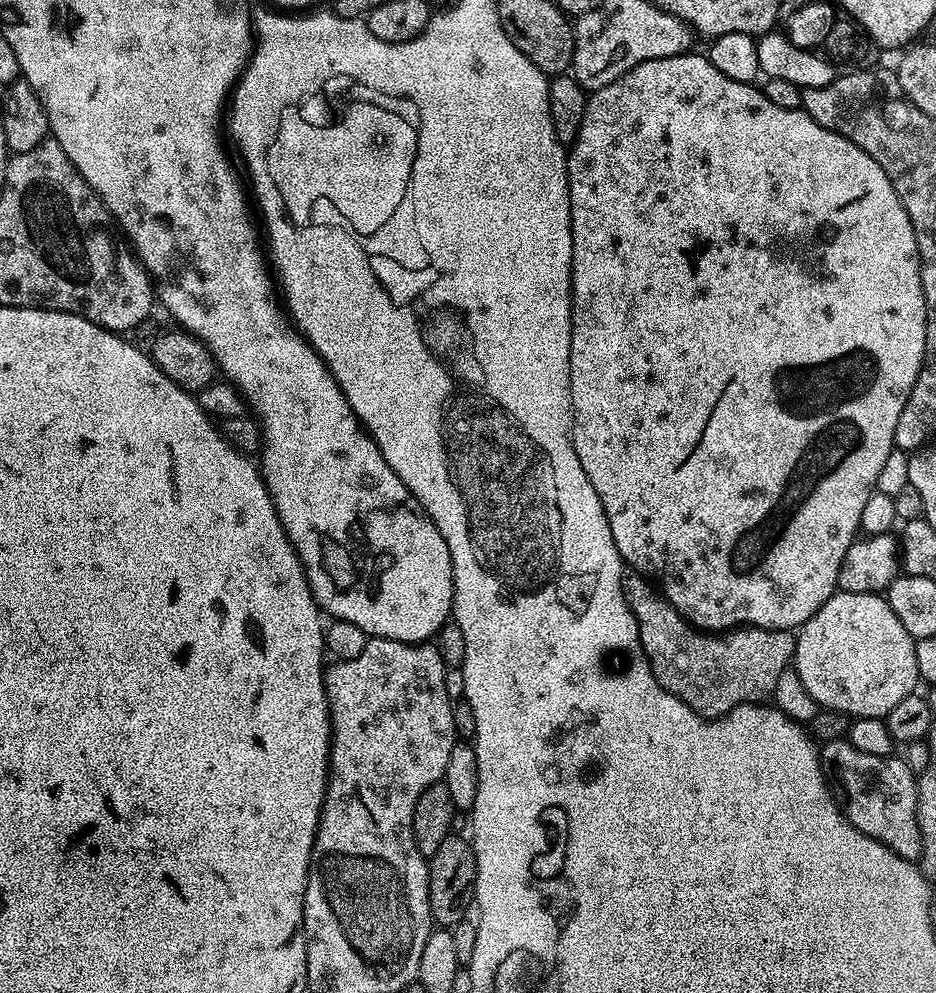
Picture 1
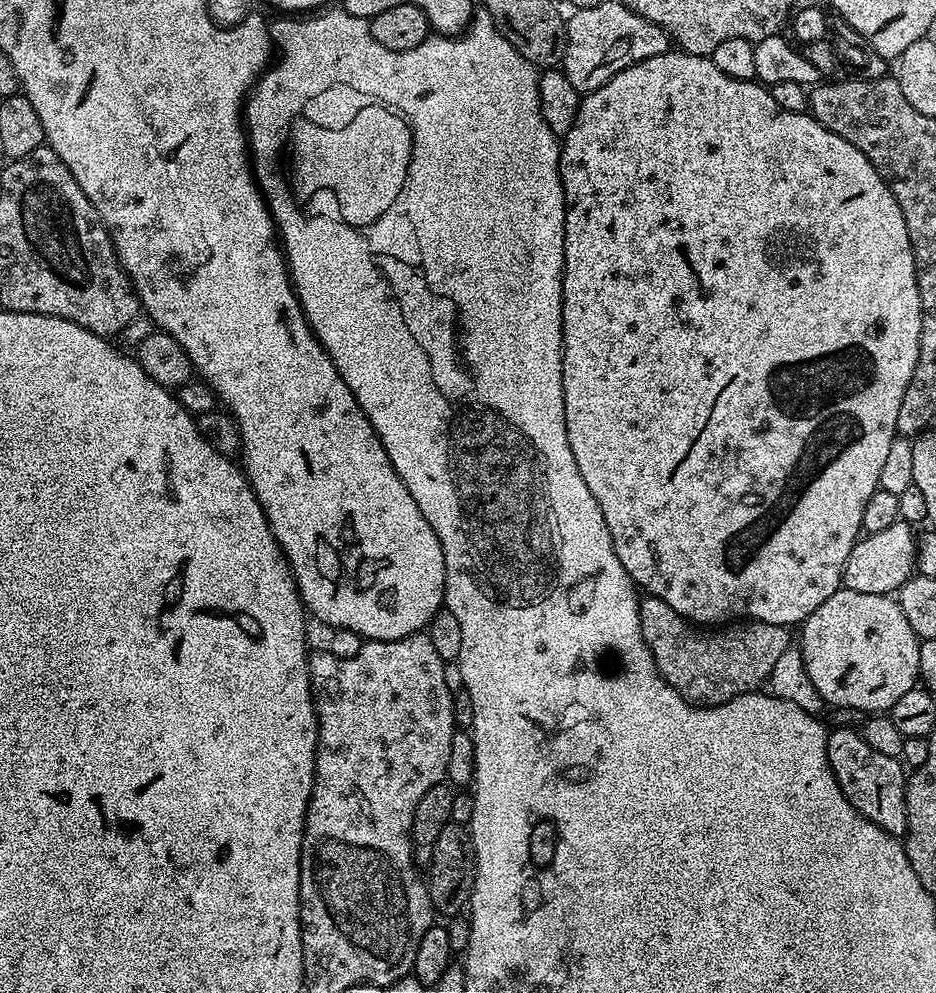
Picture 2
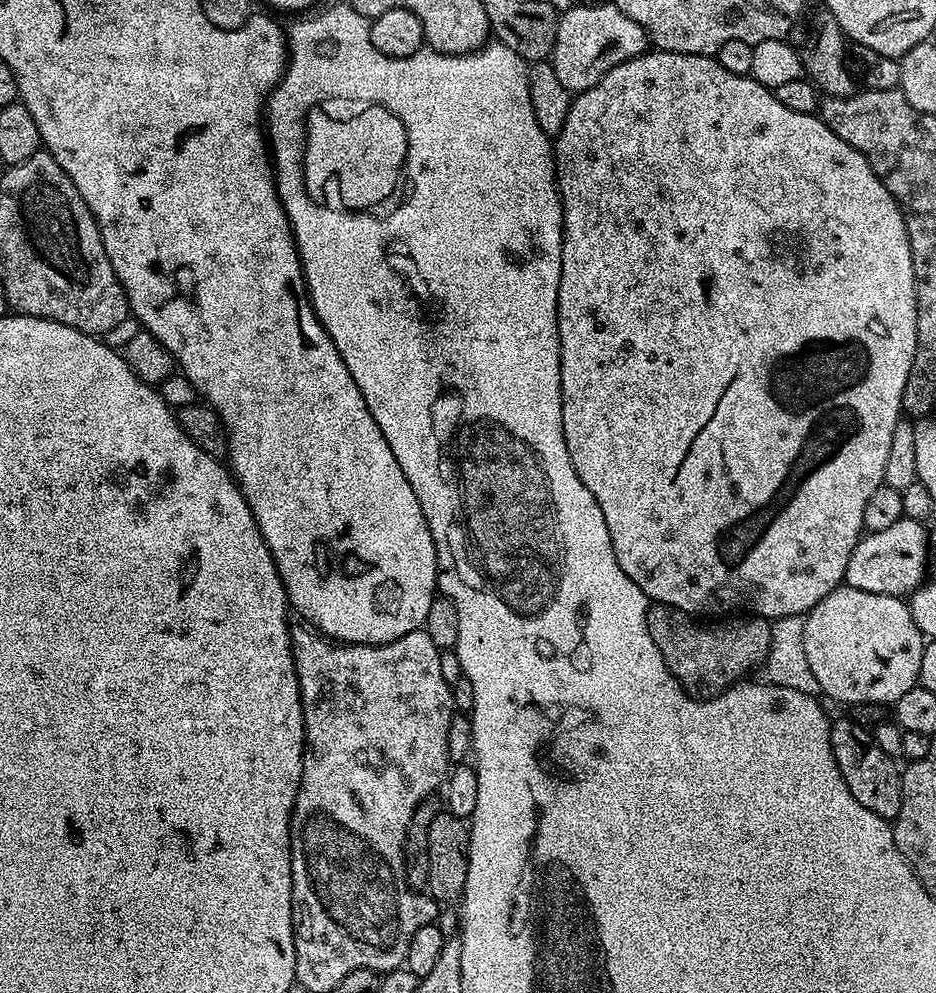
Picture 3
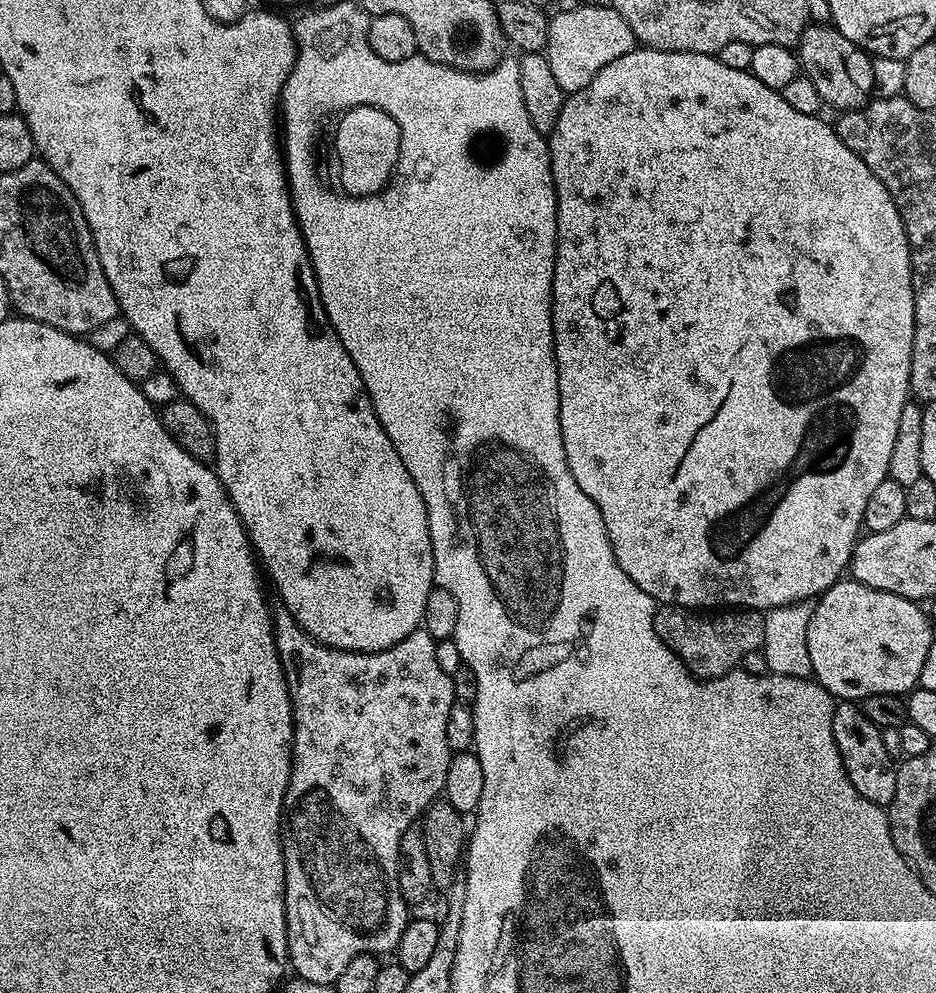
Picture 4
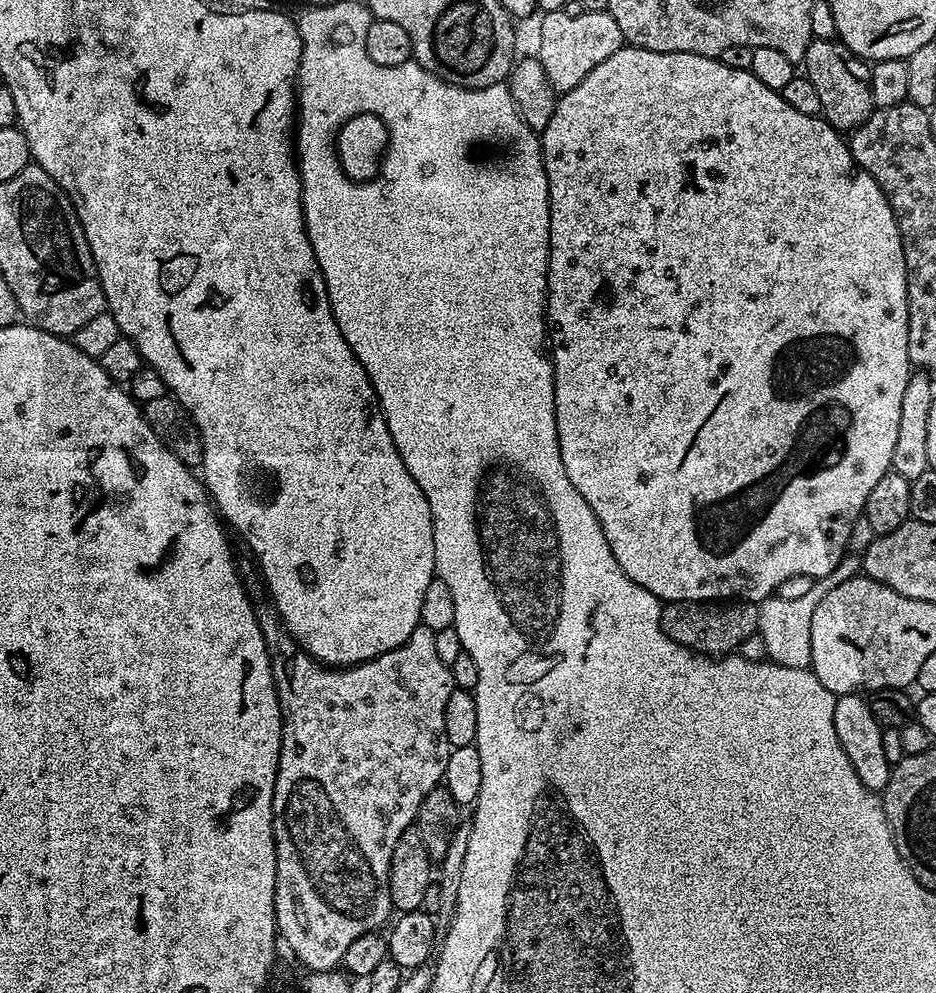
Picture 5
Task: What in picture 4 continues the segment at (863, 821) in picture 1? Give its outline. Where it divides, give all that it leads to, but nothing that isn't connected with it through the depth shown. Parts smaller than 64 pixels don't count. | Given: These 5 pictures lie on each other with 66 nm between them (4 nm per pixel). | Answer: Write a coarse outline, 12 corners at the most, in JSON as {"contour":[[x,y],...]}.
{"contour":[[859,703],[836,704],[834,742],[854,790],[887,806],[894,757]]}

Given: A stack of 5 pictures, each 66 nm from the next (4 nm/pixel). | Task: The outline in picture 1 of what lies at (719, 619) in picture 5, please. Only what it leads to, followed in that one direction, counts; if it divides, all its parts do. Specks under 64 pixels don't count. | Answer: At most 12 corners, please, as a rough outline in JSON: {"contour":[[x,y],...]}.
{"contour":[[645,577],[624,597],[654,678],[705,720],[767,701],[786,628],[693,628]]}

